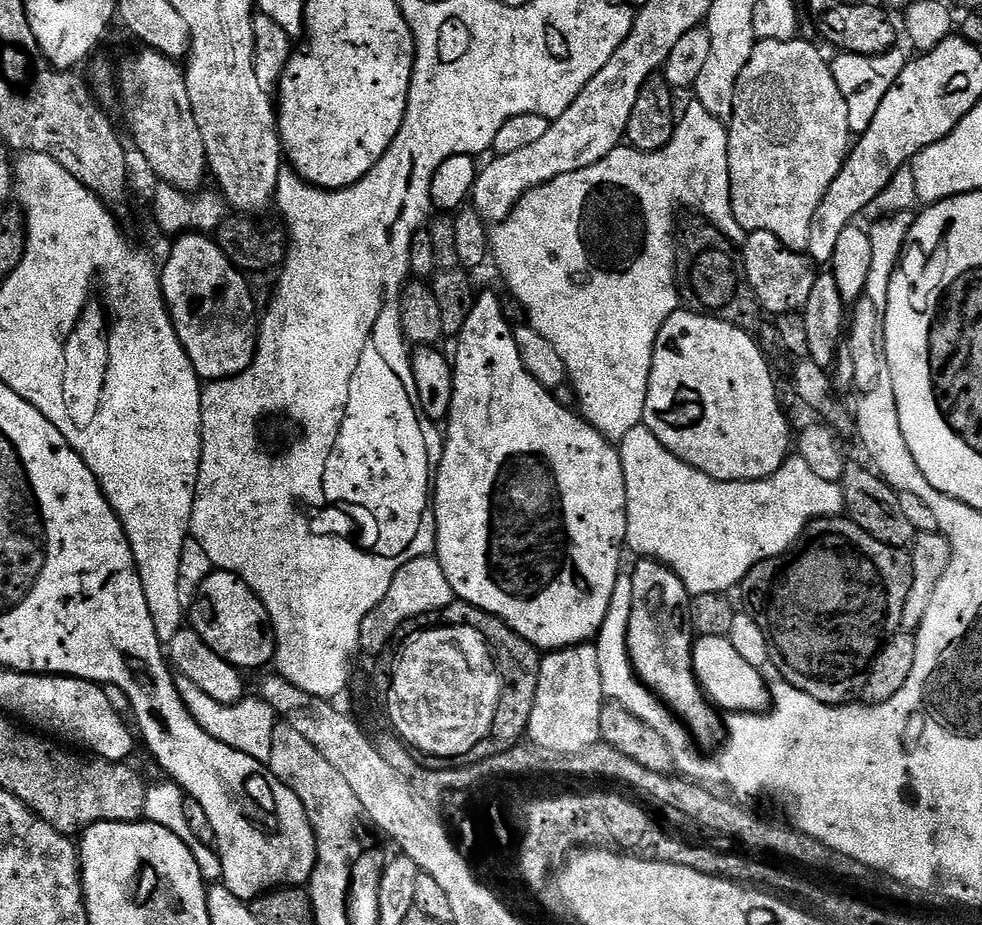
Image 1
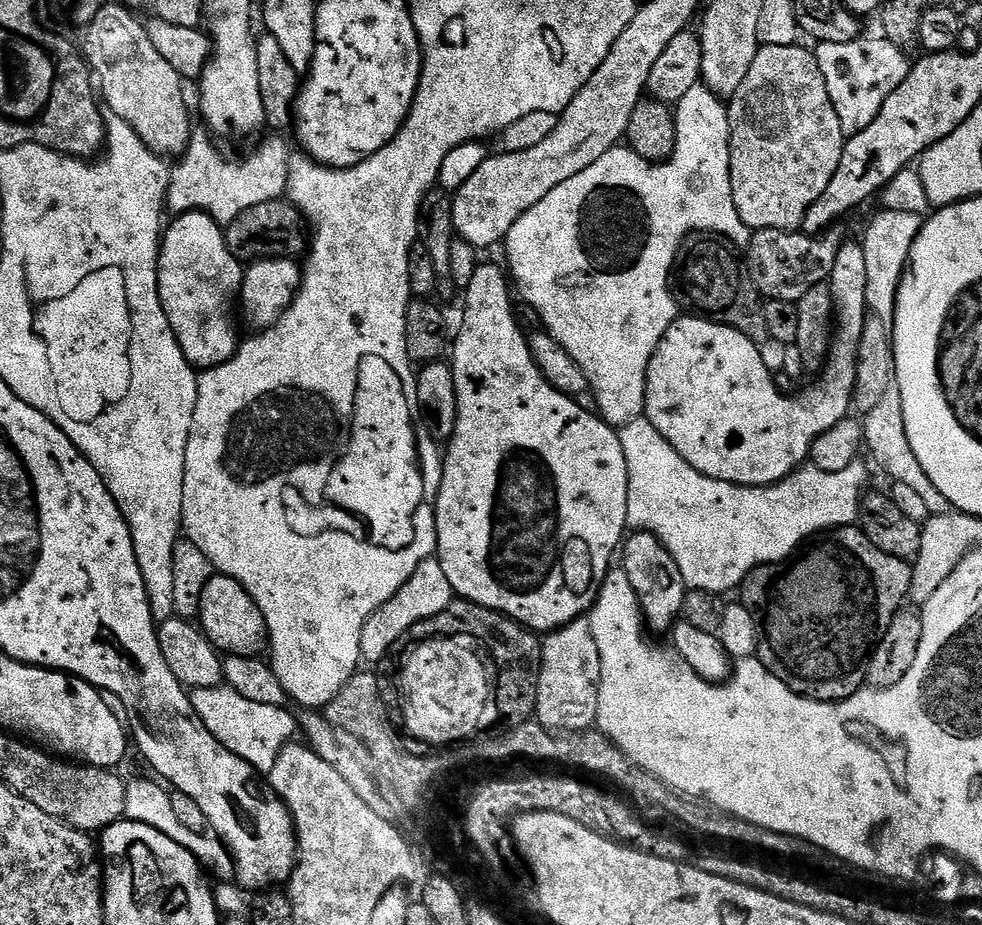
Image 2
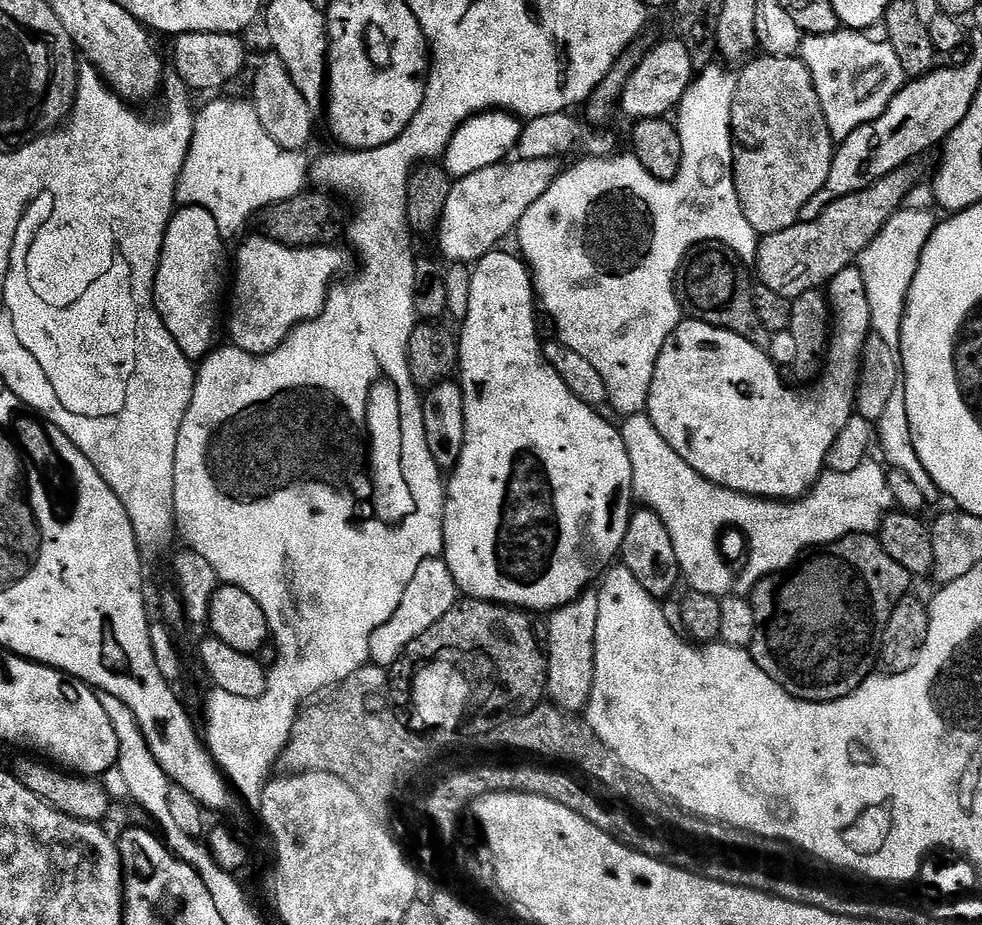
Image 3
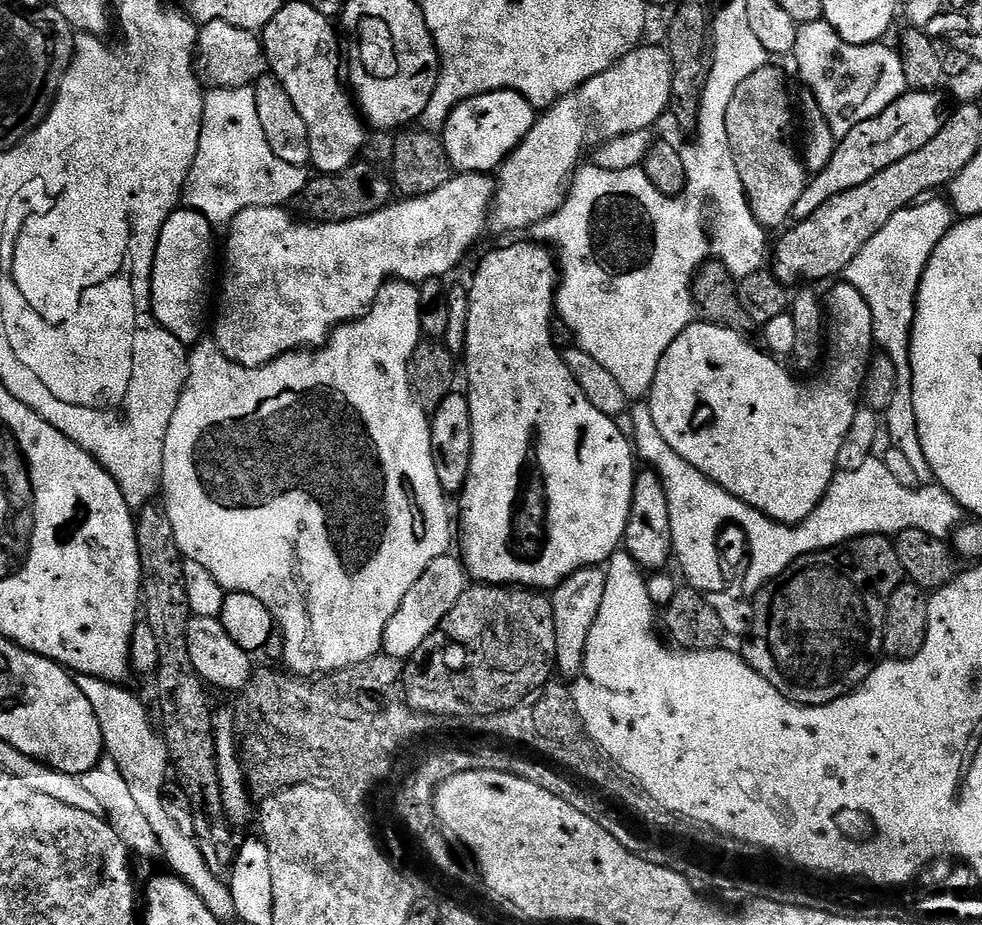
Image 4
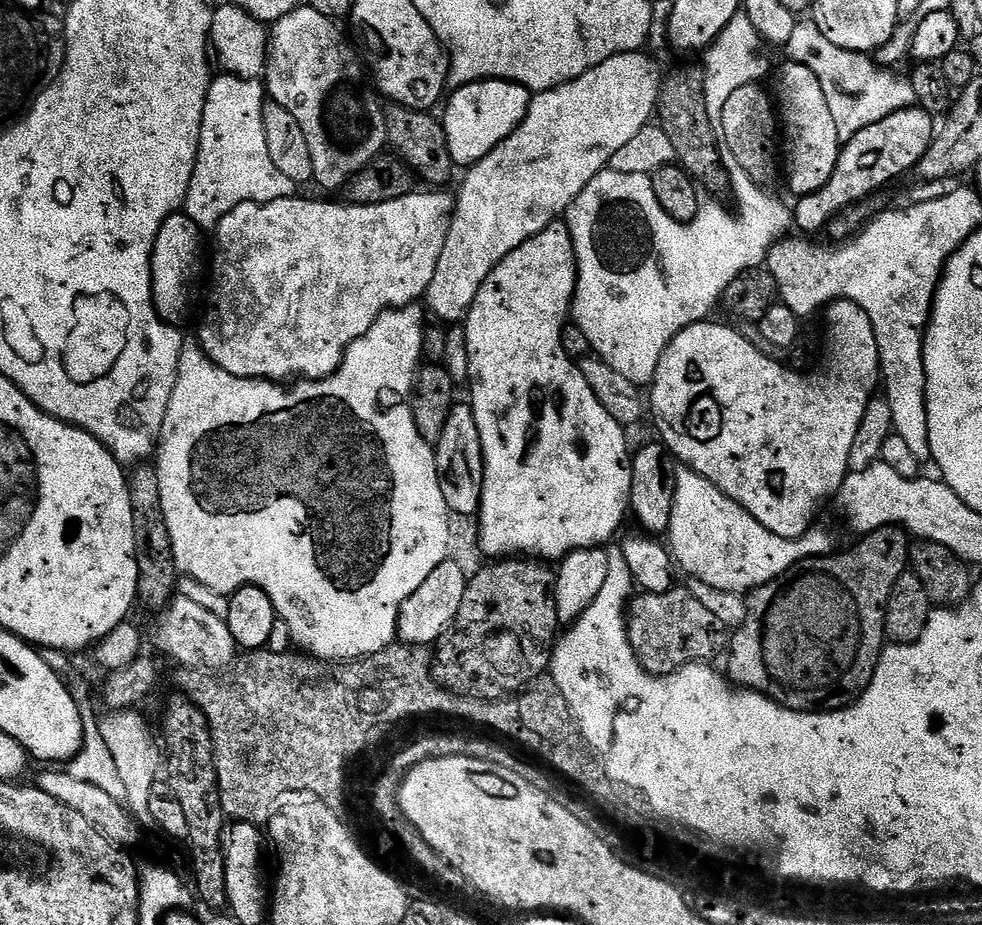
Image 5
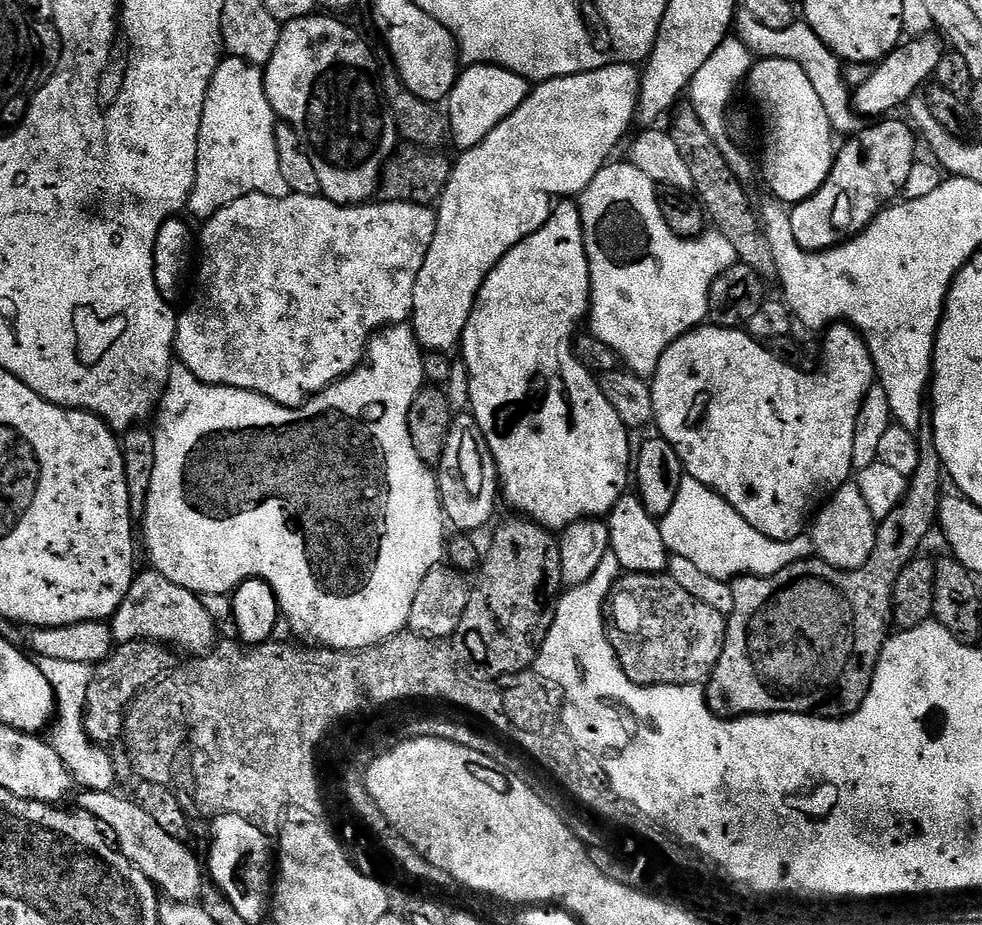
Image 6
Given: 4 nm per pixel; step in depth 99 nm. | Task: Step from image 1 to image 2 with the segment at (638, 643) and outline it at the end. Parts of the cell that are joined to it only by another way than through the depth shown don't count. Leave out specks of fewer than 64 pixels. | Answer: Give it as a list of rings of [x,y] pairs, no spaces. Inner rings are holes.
[[[633,531],[623,541],[622,556],[623,552],[622,570],[626,578],[630,578],[630,586],[634,586],[634,594],[638,594],[638,602],[644,614],[647,631],[652,634],[656,634],[655,632],[671,633],[673,625],[681,619],[684,598],[690,591],[688,585],[684,583],[678,562],[674,562],[670,550],[666,550],[662,541],[649,532]]]

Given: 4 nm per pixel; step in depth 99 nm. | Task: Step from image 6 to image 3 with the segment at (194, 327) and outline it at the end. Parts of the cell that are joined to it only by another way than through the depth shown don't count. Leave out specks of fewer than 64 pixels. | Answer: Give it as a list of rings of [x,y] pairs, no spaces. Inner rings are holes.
[[[512,158],[502,164],[486,166],[486,170],[478,170],[478,174],[459,177],[452,185],[450,198],[446,198],[446,210],[440,219],[439,255],[445,261],[472,266],[486,253],[499,249],[503,245],[500,243],[515,233],[522,214],[526,214],[526,210],[530,210],[546,190],[550,190],[562,171],[560,162],[556,158]],[[253,234],[244,245],[236,252],[236,281],[231,281],[230,296],[232,292],[232,313],[228,316],[228,332],[232,335],[231,343],[235,347],[246,350],[251,356],[265,356],[267,352],[272,352],[288,337],[299,324],[306,323],[307,320],[312,320],[319,316],[320,311],[324,309],[324,303],[328,300],[328,289],[332,287],[336,276],[344,268],[344,256],[336,249],[336,246],[321,246],[318,248],[291,248],[290,246],[282,246],[278,242],[268,239],[267,236]]]

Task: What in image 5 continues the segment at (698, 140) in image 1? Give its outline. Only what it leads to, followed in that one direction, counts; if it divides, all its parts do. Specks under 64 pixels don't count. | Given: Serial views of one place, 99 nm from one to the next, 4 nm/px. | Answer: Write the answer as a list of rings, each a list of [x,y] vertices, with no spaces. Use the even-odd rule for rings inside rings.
[[[737,14],[730,18],[726,30],[718,34],[718,38],[706,52],[706,57],[708,56],[708,64],[706,63],[704,68],[706,106],[712,111],[713,117],[720,117],[722,106],[726,106],[726,98],[730,98],[730,94],[738,90],[738,86],[763,81],[763,76],[768,72],[767,50],[769,51],[766,42],[758,34],[758,30],[754,30],[754,22],[750,22],[748,16]],[[733,163],[730,168],[730,192],[736,195],[736,212],[735,216],[732,212],[727,212],[720,205],[720,202],[712,202],[716,204],[701,203],[698,214],[690,221],[675,220],[670,218],[670,214],[666,214],[666,210],[662,210],[662,206],[658,206],[658,198],[654,198],[654,186],[652,185],[651,176],[643,176],[642,174],[618,174],[611,170],[599,172],[592,181],[582,190],[582,194],[578,194],[578,198],[566,213],[566,223],[568,225],[568,233],[572,235],[572,245],[576,251],[576,293],[572,299],[571,319],[582,330],[582,334],[586,334],[586,342],[590,342],[592,352],[599,359],[606,362],[606,366],[610,366],[614,370],[618,370],[618,374],[622,374],[638,386],[651,385],[654,374],[658,370],[658,362],[662,362],[662,354],[666,350],[668,343],[676,337],[682,330],[686,330],[692,324],[699,324],[707,321],[708,316],[712,312],[715,304],[721,303],[726,286],[730,286],[730,282],[734,282],[734,278],[738,278],[738,274],[742,274],[751,268],[759,268],[767,261],[768,252],[772,245],[785,239],[789,235],[788,231],[794,228],[794,212],[791,207],[788,208],[776,196],[764,192],[761,185],[755,184],[750,178],[750,174],[746,174],[746,170],[742,170],[742,166]]]

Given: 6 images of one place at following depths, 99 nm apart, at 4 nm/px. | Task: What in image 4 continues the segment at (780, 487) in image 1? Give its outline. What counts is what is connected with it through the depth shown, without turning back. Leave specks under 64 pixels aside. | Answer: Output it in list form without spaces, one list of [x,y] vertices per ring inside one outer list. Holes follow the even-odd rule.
[[[636,402],[631,405],[630,417],[632,416],[632,432],[630,428],[630,436],[634,441],[634,452],[641,461],[645,460],[647,467],[658,474],[658,478],[662,478],[662,486],[666,490],[666,502],[670,506],[670,534],[672,535],[672,551],[675,559],[680,559],[680,564],[684,567],[684,576],[687,587],[695,588],[696,591],[702,593],[709,592],[723,592],[726,584],[724,584],[724,544],[728,548],[732,548],[736,544],[736,540],[740,544],[744,544],[744,548],[748,551],[748,569],[744,572],[744,589],[743,595],[748,598],[755,597],[756,593],[760,591],[764,585],[769,584],[787,570],[798,558],[802,558],[811,552],[821,552],[827,548],[838,548],[842,544],[848,543],[849,540],[856,540],[860,536],[886,536],[889,538],[895,537],[897,534],[905,532],[906,530],[923,530],[925,534],[934,534],[934,538],[939,540],[948,540],[949,537],[955,533],[956,529],[960,527],[962,521],[965,519],[966,513],[956,499],[944,488],[939,486],[919,486],[915,489],[906,489],[901,483],[894,478],[893,474],[887,470],[883,459],[873,458],[862,462],[862,466],[858,466],[858,470],[850,470],[849,472],[837,471],[836,477],[830,482],[830,486],[826,490],[826,494],[822,498],[822,502],[818,502],[818,506],[814,510],[814,514],[810,514],[810,518],[806,518],[801,524],[780,524],[777,520],[772,520],[766,514],[762,514],[758,510],[754,510],[746,502],[742,502],[738,498],[734,498],[734,494],[730,494],[726,490],[722,490],[722,486],[715,484],[710,478],[703,476],[698,470],[694,470],[694,466],[690,466],[690,462],[686,462],[686,458],[682,458],[678,454],[674,454],[674,450],[670,450],[670,446],[666,442],[666,438],[662,438],[662,434],[658,434],[658,426],[654,426],[654,414],[650,414],[647,403]]]

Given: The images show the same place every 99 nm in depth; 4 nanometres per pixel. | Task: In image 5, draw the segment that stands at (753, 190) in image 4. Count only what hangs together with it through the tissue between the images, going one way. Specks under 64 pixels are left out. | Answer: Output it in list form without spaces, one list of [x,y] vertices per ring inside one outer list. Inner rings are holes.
[[[759,83],[738,86],[726,98],[722,114],[718,117],[718,132],[723,147],[735,164],[742,166],[755,184],[767,185],[767,180],[778,172],[778,112],[773,97]]]

